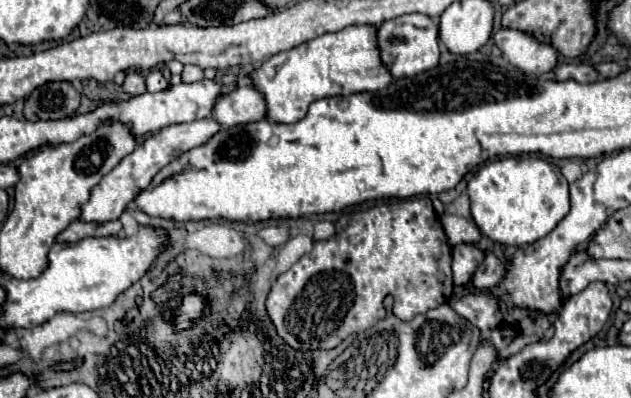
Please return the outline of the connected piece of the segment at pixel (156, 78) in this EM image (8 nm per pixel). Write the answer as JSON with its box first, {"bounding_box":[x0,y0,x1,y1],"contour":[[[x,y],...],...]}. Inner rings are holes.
{"bounding_box":[146,69,168,93],"contour":[[[150,69],[146,73],[146,87],[148,87],[150,93],[154,93],[154,91],[160,91],[160,89],[166,89],[168,87],[168,81],[160,73],[160,69]]]}

